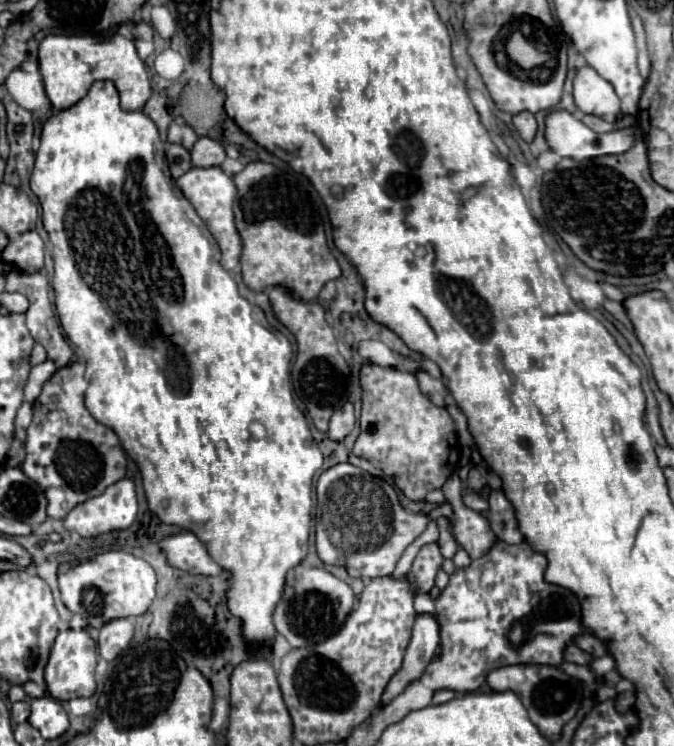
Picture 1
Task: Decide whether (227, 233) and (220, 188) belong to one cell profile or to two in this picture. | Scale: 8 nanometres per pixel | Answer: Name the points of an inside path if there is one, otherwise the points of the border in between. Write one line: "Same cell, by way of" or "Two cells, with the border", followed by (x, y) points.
Same cell, by way of (227, 218)

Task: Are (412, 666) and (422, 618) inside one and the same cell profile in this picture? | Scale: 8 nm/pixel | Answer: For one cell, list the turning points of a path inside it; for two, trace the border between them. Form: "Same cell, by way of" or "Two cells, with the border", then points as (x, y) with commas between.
Same cell, by way of (416, 642)

